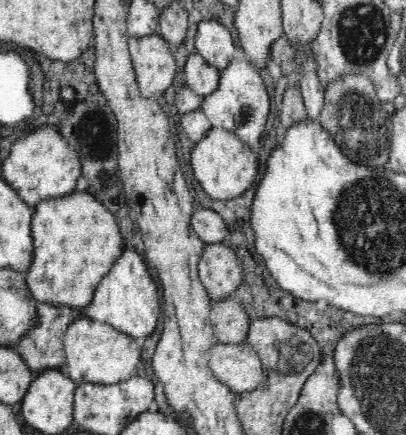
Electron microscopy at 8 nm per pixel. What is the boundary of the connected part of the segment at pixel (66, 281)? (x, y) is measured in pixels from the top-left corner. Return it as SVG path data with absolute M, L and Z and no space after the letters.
M74 191L64 198L45 199L33 207L33 260L25 282L38 302L83 311L92 302L97 284L124 251L116 218L93 194Z

